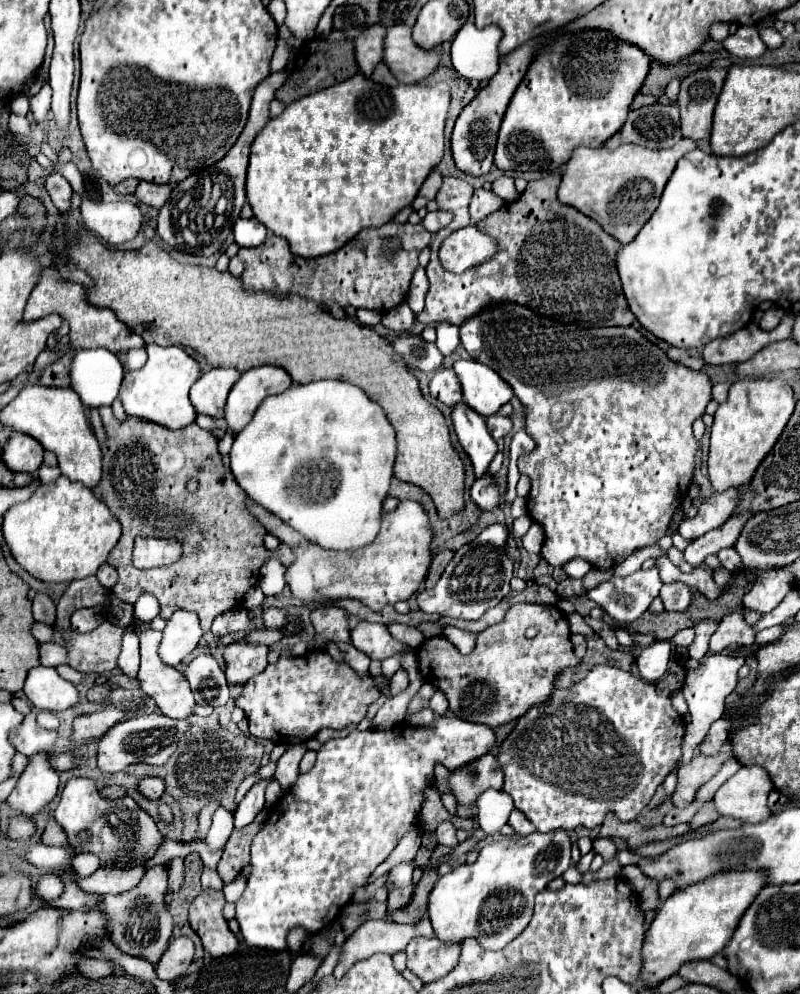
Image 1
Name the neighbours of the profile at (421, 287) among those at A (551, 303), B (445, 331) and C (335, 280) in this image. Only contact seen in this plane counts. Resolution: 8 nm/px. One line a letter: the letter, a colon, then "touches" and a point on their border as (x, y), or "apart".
A: touches (426, 293)
B: apart
C: touches (410, 282)

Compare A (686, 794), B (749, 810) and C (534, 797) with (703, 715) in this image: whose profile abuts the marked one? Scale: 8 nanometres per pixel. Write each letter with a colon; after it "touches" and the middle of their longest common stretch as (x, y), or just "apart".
A: touches (687, 762)
B: apart
C: touches (682, 742)

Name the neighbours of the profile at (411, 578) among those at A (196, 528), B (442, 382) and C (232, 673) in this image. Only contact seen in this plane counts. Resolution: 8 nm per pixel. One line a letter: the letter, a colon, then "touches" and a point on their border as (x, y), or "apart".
A: touches (255, 516)
B: apart
C: apart

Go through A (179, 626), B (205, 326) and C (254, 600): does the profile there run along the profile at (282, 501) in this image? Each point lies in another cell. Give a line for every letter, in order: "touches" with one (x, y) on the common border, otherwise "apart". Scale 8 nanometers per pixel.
A: apart
B: touches (367, 397)
C: apart

